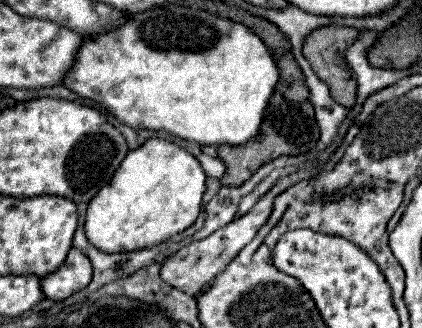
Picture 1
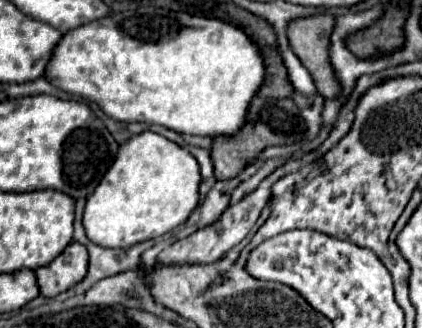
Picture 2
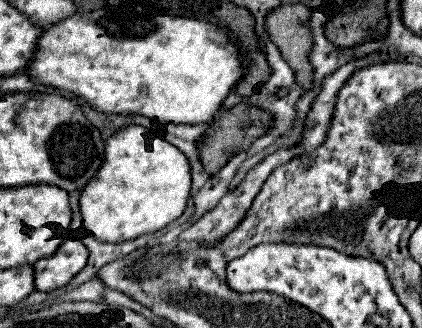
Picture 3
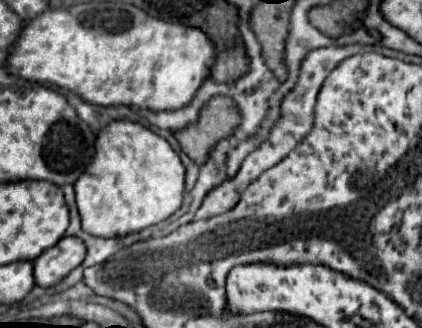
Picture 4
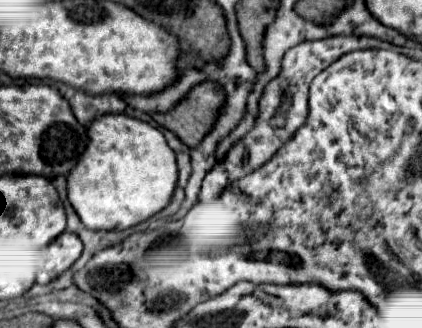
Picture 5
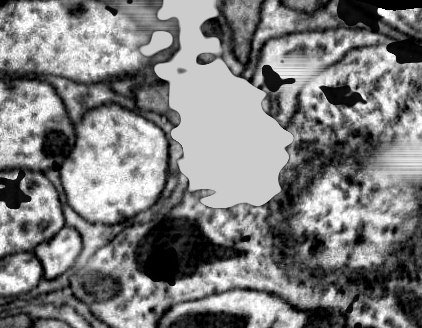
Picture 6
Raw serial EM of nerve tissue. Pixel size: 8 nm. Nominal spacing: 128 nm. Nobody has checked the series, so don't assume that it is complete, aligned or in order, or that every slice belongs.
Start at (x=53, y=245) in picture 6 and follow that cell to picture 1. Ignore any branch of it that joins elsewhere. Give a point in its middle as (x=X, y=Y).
(x=76, y=275)

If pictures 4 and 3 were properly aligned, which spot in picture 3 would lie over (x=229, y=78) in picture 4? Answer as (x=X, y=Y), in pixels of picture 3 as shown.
(x=229, y=78)

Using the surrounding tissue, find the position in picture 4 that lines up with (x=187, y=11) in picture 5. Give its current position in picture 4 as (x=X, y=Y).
(x=187, y=11)

